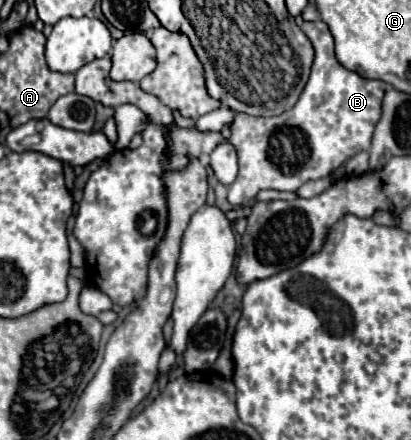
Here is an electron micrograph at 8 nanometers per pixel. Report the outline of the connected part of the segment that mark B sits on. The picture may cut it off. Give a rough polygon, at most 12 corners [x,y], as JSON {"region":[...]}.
{"region":[[323,20],[297,104],[237,112],[235,208],[295,192],[369,150],[383,80],[335,58]]}

